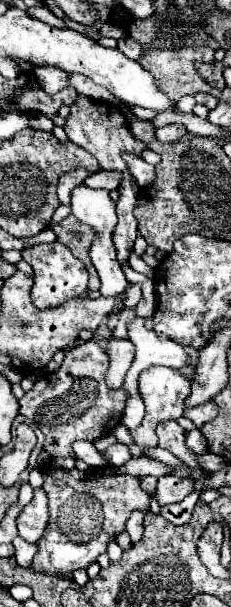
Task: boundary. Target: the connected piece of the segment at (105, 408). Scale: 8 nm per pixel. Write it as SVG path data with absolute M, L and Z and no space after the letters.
M89 340L77 348L67 350L61 368L53 374L39 378L33 384L33 388L25 392L25 396L19 400L19 414L35 422L39 430L45 434L45 452L49 452L49 456L73 456L73 440L95 442L97 438L111 434L115 426L121 422L129 394L123 386L117 390L107 386L107 368L107 352L97 342Z

